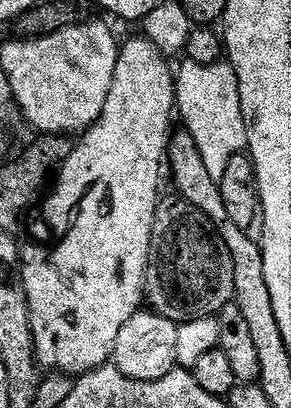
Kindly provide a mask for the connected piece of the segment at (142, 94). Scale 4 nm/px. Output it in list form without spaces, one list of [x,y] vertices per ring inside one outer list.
[[[138,37],[138,39],[129,39],[120,44],[119,50],[117,52],[117,60],[115,61],[115,77],[111,81],[111,93],[107,93],[107,101],[103,105],[103,109],[101,110],[101,116],[97,119],[97,122],[93,124],[92,127],[89,128],[88,131],[84,132],[80,136],[81,144],[78,145],[77,148],[74,149],[73,152],[70,153],[69,156],[66,154],[64,156],[65,164],[61,167],[61,172],[56,175],[55,178],[52,180],[51,186],[48,188],[47,194],[44,196],[45,199],[45,223],[47,226],[49,226],[49,236],[46,237],[45,240],[42,241],[41,247],[37,243],[33,243],[30,245],[29,248],[22,250],[19,255],[19,266],[21,268],[21,283],[25,287],[25,296],[27,297],[27,305],[29,306],[29,332],[33,334],[33,353],[36,359],[36,362],[38,364],[41,363],[43,366],[45,366],[45,369],[48,369],[49,371],[60,371],[67,375],[72,375],[74,377],[80,377],[90,371],[94,371],[96,367],[104,367],[106,364],[112,360],[113,357],[113,350],[115,349],[115,341],[119,337],[119,329],[123,325],[127,325],[127,321],[131,321],[131,317],[135,314],[137,314],[139,308],[142,306],[143,303],[143,296],[145,293],[145,270],[147,269],[147,265],[149,264],[149,242],[151,241],[151,233],[153,232],[153,218],[155,217],[155,213],[157,212],[157,204],[159,202],[159,196],[162,194],[161,191],[161,171],[163,175],[163,160],[166,158],[167,155],[167,148],[169,145],[169,140],[171,138],[171,128],[174,126],[175,123],[175,104],[177,101],[177,85],[175,82],[175,71],[174,68],[171,66],[169,68],[170,60],[166,57],[164,53],[161,52],[159,48],[154,45],[150,39],[144,38],[144,37]]]

